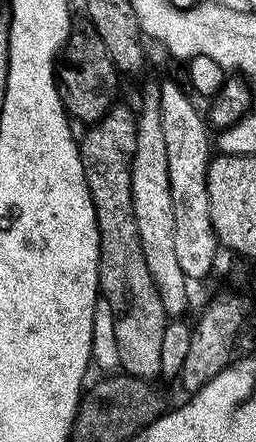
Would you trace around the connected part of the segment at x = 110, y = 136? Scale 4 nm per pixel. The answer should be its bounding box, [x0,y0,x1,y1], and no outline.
[80,102,168,382]

